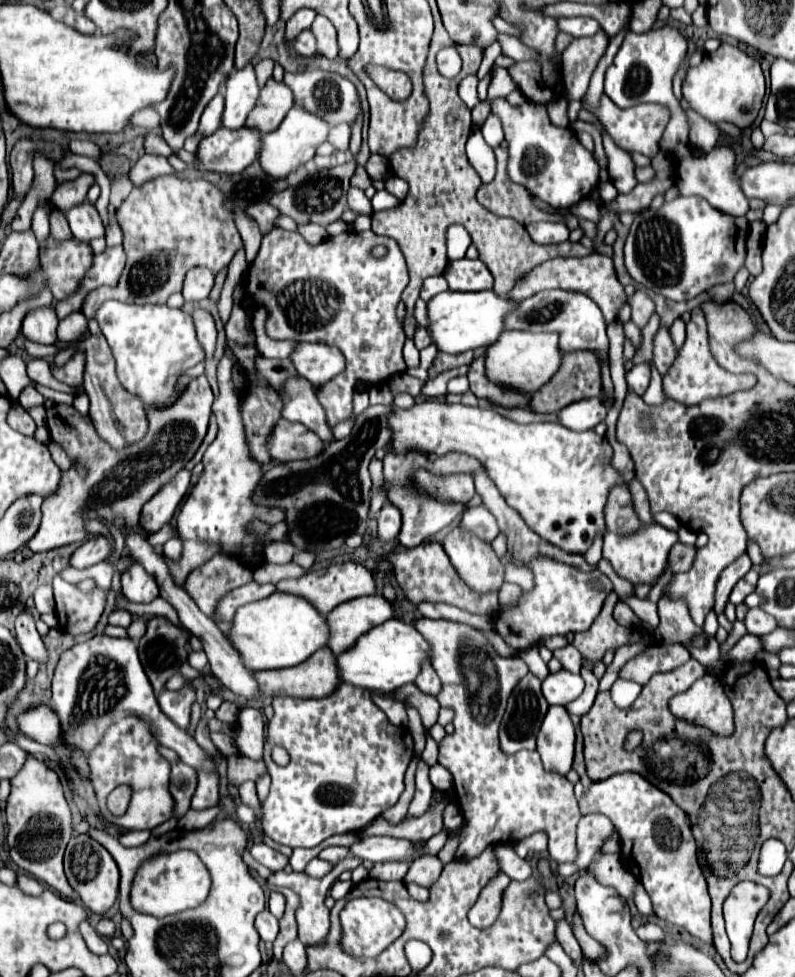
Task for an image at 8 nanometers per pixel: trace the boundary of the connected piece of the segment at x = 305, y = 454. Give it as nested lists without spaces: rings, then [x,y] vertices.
[[[281,419],[275,425],[267,447],[273,459],[287,463],[291,459],[313,459],[315,455],[319,455],[319,451],[323,451],[325,443],[303,423]]]

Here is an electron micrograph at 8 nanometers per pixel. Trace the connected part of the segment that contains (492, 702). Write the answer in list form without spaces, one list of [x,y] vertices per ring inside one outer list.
[[[421,617],[413,621],[415,629],[431,643],[431,665],[441,679],[441,691],[437,701],[441,707],[451,707],[455,711],[455,731],[453,735],[443,737],[439,743],[439,763],[453,773],[455,779],[455,795],[463,811],[463,823],[459,827],[459,845],[455,851],[455,859],[473,859],[487,845],[493,843],[515,843],[523,837],[543,829],[549,835],[549,855],[557,863],[575,863],[575,827],[581,819],[581,811],[577,807],[573,785],[555,773],[547,773],[541,765],[541,757],[536,750],[522,750],[507,755],[499,747],[499,725],[507,707],[507,699],[515,683],[527,675],[527,665],[519,657],[501,657],[495,653],[495,647],[483,637],[483,633],[471,625],[447,621],[447,619],[429,619]]]

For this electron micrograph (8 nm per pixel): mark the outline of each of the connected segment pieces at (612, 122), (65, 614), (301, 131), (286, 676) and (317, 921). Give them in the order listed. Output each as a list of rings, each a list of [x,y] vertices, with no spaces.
[[[601,97],[601,107],[597,111],[599,119],[603,121],[603,125],[607,127],[609,135],[613,137],[613,141],[625,149],[625,151],[639,151],[647,157],[653,157],[659,151],[659,137],[665,131],[667,119],[669,119],[669,111],[667,107],[659,105],[659,103],[649,103],[649,105],[637,105],[635,109],[621,109],[617,107],[609,97]]]
[[[59,575],[53,577],[57,619],[65,633],[83,635],[95,629],[103,609],[105,609],[105,589],[95,589],[93,593],[81,593],[75,585],[65,583]]]
[[[293,107],[275,131],[263,135],[263,147],[259,149],[261,169],[275,179],[285,179],[299,165],[313,159],[317,145],[327,139],[327,133],[329,133],[329,125],[321,117],[309,111],[303,111],[301,107]]]
[[[321,647],[309,659],[295,667],[273,669],[273,671],[255,671],[255,679],[259,679],[259,687],[263,687],[263,697],[287,695],[287,697],[327,697],[339,685],[339,671],[335,667],[335,655],[329,647]]]
[[[346,857],[343,861],[340,861],[326,876],[321,879],[313,879],[305,873],[273,873],[267,883],[273,885],[273,887],[287,887],[287,889],[293,889],[295,893],[299,893],[301,897],[301,907],[297,909],[297,925],[299,925],[299,941],[303,945],[315,945],[319,941],[323,941],[327,937],[327,931],[329,931],[329,909],[325,907],[325,897],[327,897],[333,883],[335,883],[342,872],[352,871],[357,866],[362,864],[362,860],[358,857]]]

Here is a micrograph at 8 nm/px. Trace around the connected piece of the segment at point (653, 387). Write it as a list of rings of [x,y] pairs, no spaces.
[[[650,361],[648,363],[651,366],[651,381],[641,399],[643,399],[647,405],[659,405],[659,403],[665,401],[665,397],[663,397],[662,377],[655,367],[654,362]]]

